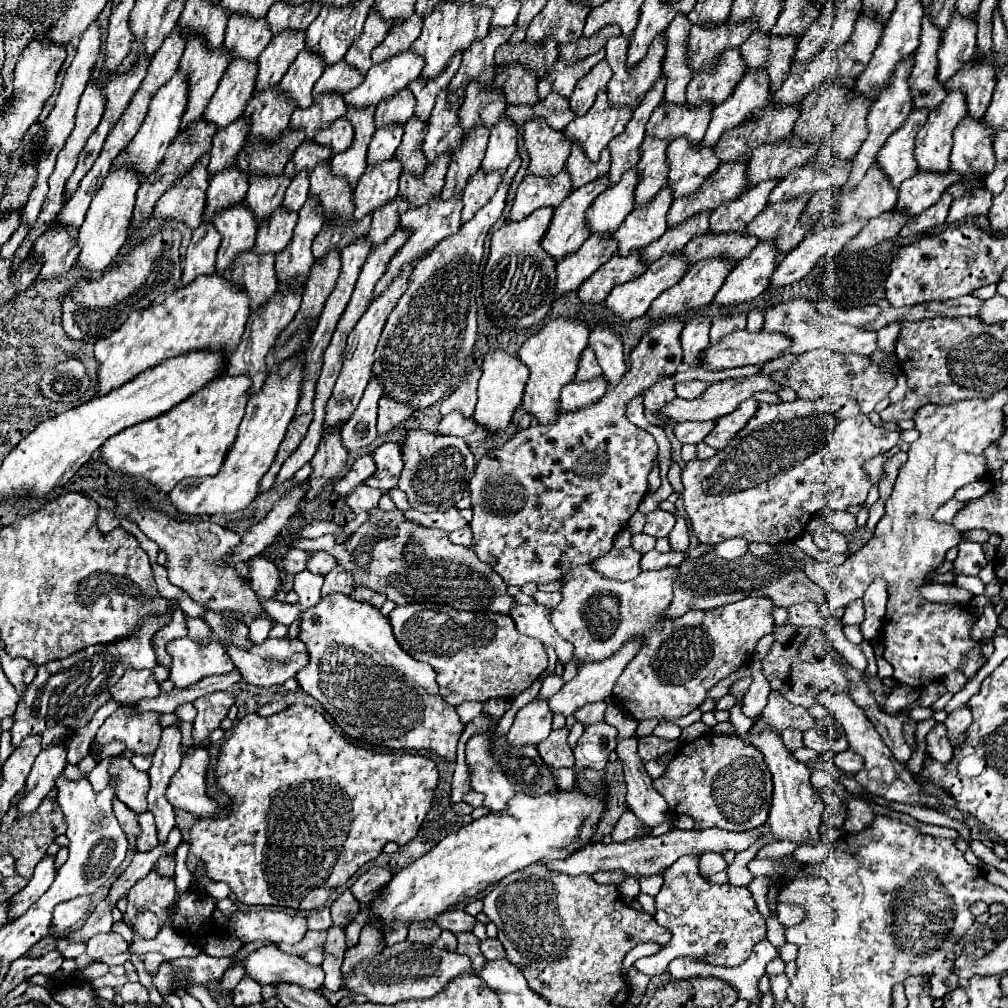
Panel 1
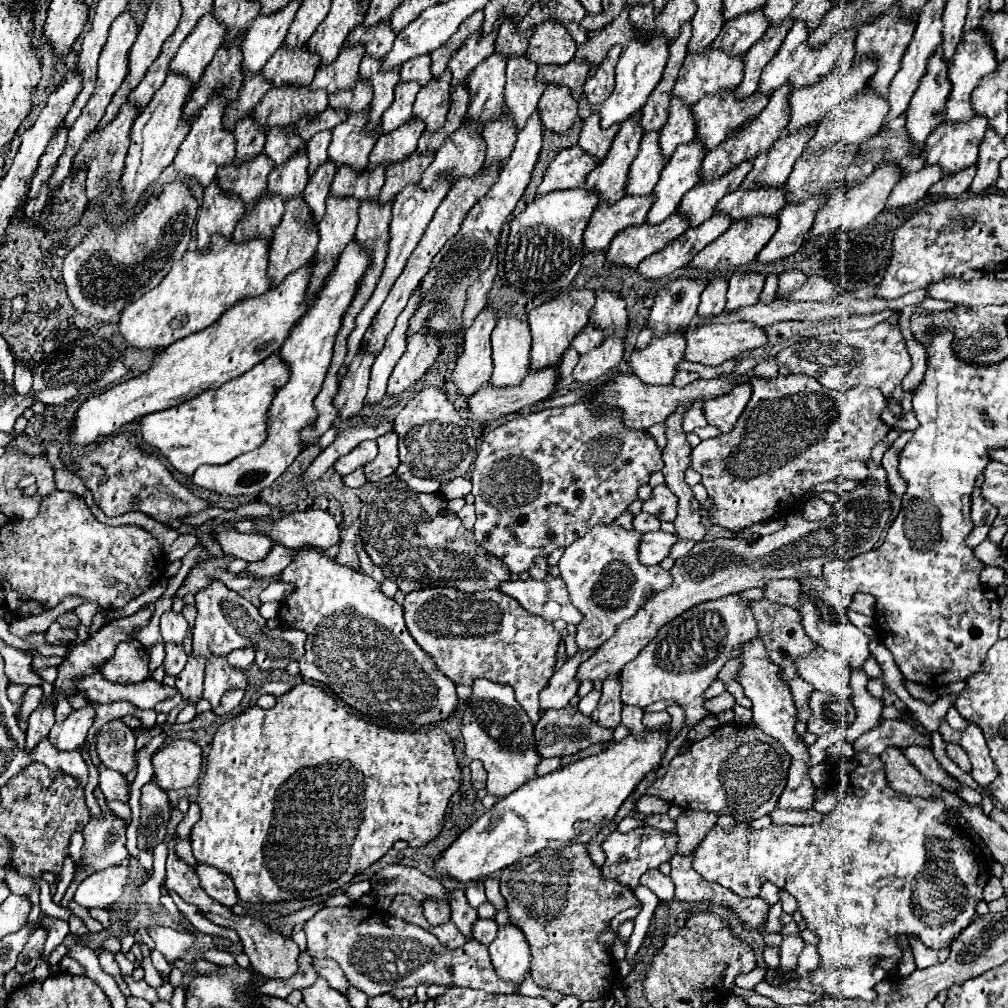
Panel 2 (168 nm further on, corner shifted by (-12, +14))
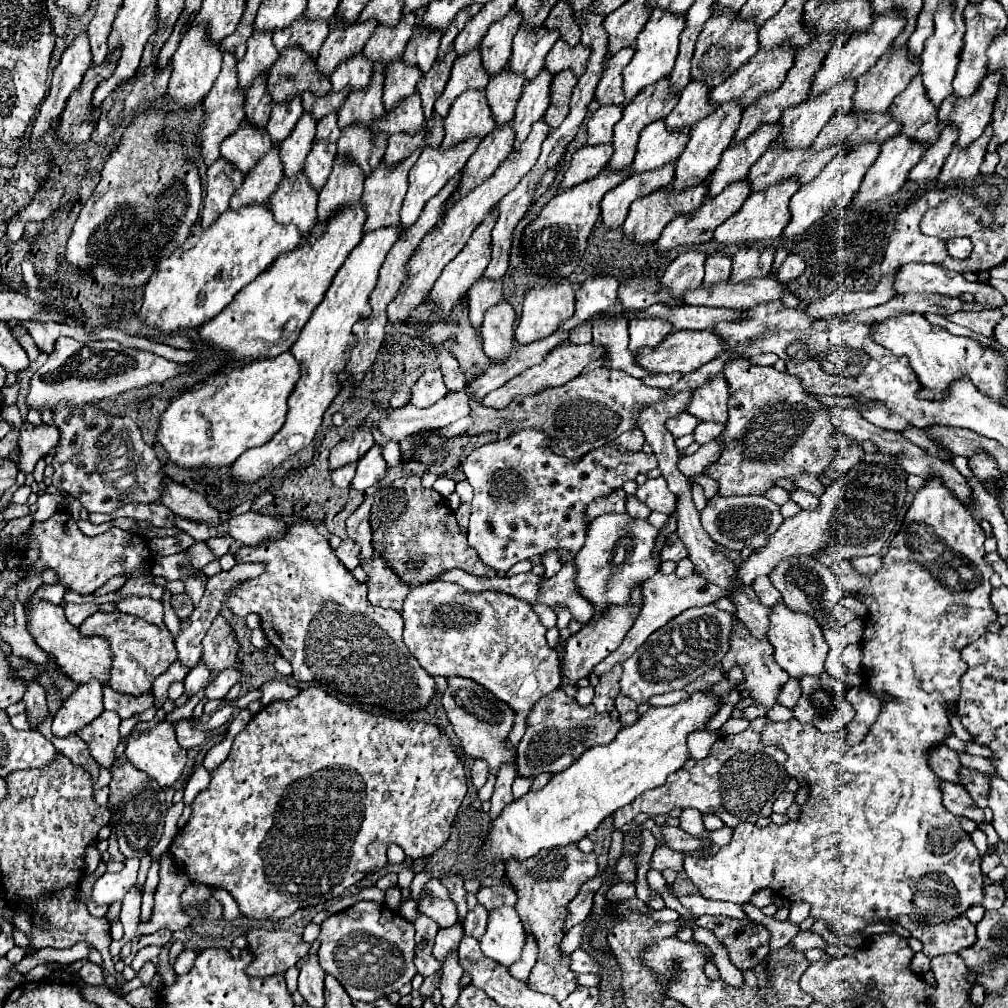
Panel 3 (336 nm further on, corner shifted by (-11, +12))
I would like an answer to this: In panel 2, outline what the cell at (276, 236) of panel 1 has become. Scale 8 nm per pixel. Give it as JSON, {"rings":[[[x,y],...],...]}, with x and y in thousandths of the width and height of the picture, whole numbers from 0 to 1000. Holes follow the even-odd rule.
{"rings":[[[299,148],[299,152],[295,152],[295,156],[289,156],[287,162],[271,166],[271,172],[267,172],[265,188],[269,191],[279,193],[281,197],[299,193],[307,178],[305,164],[307,164],[307,158],[303,154],[303,148]]]}

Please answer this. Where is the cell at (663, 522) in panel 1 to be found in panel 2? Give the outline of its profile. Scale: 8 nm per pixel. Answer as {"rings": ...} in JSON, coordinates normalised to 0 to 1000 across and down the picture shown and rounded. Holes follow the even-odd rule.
{"rings":[[[662,481],[648,483],[648,489],[638,497],[638,507],[654,513],[656,517],[668,517],[672,511],[672,493],[662,485]]]}

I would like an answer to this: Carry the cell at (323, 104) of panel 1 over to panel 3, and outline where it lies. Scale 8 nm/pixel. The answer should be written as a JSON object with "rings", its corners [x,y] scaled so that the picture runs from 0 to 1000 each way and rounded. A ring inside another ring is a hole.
{"rings":[[[333,23],[327,29],[325,39],[321,41],[313,66],[319,74],[327,76],[329,70],[341,61],[347,59],[349,55],[355,55],[365,41],[365,37],[371,33],[373,23],[351,23],[349,27],[339,27]]]}

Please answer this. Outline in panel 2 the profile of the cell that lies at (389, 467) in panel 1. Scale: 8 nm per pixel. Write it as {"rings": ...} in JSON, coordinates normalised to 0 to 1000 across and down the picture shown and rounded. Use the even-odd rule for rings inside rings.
{"rings":[[[384,430],[380,434],[374,436],[374,441],[376,441],[376,449],[374,453],[362,461],[362,473],[364,477],[372,479],[372,477],[378,477],[380,473],[386,473],[394,467],[394,461],[396,461],[396,447],[394,447],[394,430]]]}

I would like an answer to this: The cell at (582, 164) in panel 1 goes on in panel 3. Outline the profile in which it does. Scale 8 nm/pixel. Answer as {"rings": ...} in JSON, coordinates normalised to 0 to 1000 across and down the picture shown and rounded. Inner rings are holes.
{"rings":[[[597,104],[583,118],[583,144],[607,142],[607,128],[617,118],[615,104]]]}

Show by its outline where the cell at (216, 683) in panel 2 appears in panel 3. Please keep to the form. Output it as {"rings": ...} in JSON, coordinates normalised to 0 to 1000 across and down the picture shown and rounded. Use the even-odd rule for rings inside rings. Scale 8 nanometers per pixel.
{"rings":[[[216,610],[216,614],[206,624],[206,628],[200,636],[200,642],[202,642],[200,656],[210,668],[218,668],[226,662],[240,666],[240,658],[236,656],[234,630],[226,622],[226,618],[222,616],[220,610]]]}

